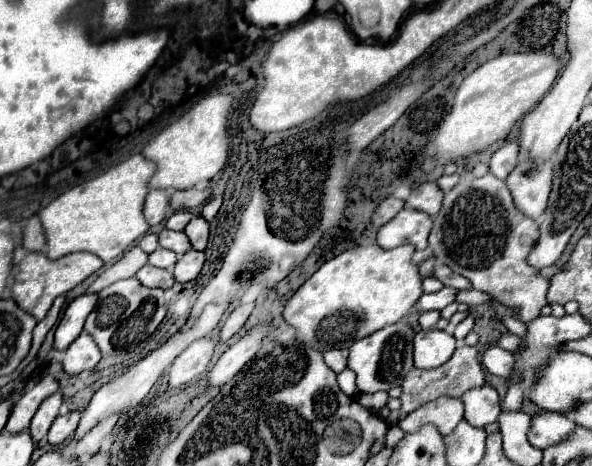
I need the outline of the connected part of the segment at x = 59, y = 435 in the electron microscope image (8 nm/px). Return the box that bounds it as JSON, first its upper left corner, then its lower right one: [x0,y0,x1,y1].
[48,412,80,444]

